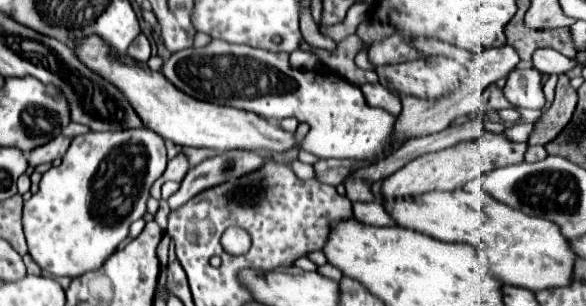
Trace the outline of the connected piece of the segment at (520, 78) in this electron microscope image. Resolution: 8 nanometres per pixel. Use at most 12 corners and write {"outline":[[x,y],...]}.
{"outline":[[514,69],[504,97],[518,109],[542,109],[538,69]]}

